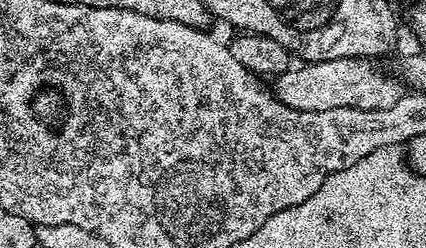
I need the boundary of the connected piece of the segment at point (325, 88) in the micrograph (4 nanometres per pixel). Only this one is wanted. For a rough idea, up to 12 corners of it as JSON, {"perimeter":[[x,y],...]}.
{"perimeter":[[367,58],[291,68],[277,99],[303,112],[387,108],[403,93]]}

